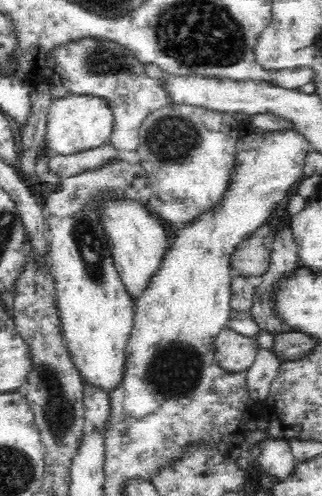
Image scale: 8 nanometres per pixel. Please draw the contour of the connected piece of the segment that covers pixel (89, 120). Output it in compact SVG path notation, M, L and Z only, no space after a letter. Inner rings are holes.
M66 93L51 101L44 144L51 154L70 155L94 149L109 141L114 122L113 109L105 97L88 93Z

